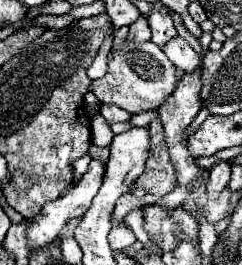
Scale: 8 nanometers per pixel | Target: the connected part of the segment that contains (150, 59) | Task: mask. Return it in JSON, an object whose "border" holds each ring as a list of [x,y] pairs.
{"border":[[[127,39],[121,47],[111,49],[111,55],[107,59],[107,73],[101,79],[95,79],[89,85],[89,91],[95,93],[95,97],[101,103],[117,105],[131,115],[145,113],[145,111],[157,111],[159,105],[173,93],[177,85],[175,67],[167,59],[167,55],[157,47],[153,41],[131,41]]]}

